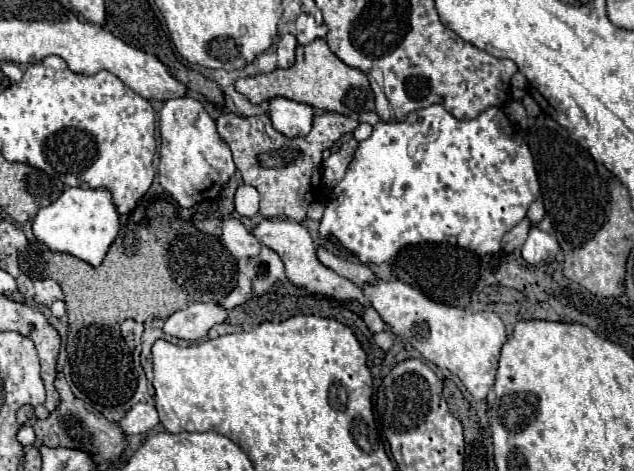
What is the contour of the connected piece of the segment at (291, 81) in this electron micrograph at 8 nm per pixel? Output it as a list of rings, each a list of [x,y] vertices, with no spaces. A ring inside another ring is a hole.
[[[314,40],[312,44],[296,48],[296,64],[282,70],[276,68],[268,74],[258,74],[252,78],[240,78],[234,82],[236,92],[244,94],[252,104],[262,104],[272,98],[290,98],[296,102],[310,104],[324,112],[338,112],[342,116],[360,116],[374,110],[374,94],[370,90],[364,72],[346,66],[332,50],[328,50],[326,40]]]

